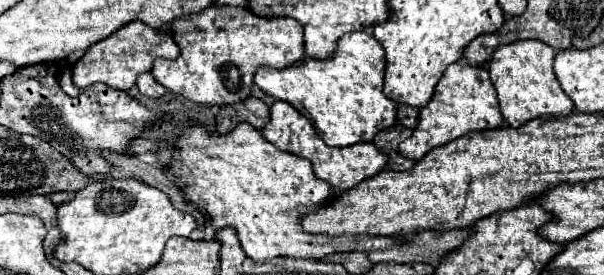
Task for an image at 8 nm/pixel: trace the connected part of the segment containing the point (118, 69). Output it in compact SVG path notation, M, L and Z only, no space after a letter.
M130 22L128 26L116 30L112 36L108 36L102 42L96 42L86 50L82 60L78 60L72 68L72 80L78 88L86 88L94 82L104 82L118 90L130 90L136 84L138 74L150 72L156 58L168 58L176 60L180 54L180 48L174 40L174 36L164 34L156 28L150 28L144 22Z

